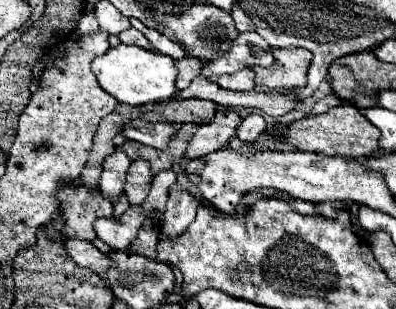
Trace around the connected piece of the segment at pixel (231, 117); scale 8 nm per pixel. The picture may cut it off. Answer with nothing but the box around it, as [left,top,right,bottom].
[185,110,241,160]

